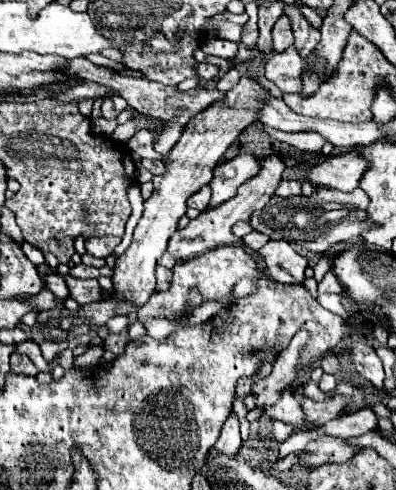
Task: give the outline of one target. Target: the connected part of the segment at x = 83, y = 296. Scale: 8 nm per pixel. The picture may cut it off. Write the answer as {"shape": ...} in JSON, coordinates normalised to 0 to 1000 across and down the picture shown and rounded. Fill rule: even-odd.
{"shape":[[[167,559],[162,571],[177,588],[177,604],[197,620],[222,620],[222,616],[258,612],[258,588],[253,588],[247,571],[202,571],[202,567],[187,567],[177,559]]]}

